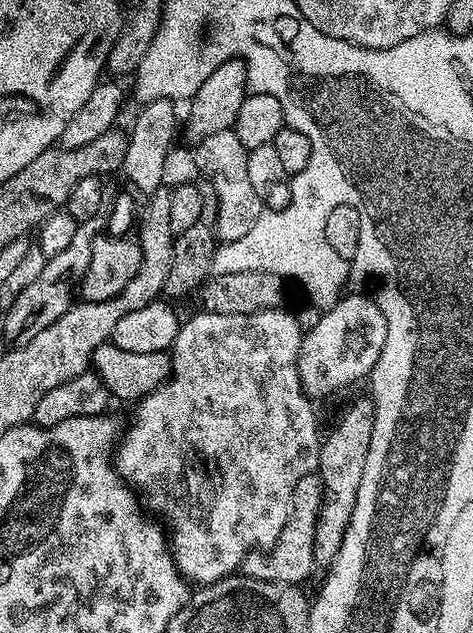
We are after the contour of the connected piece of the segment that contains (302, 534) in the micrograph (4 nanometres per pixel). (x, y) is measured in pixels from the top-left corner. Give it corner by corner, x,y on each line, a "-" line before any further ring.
317,473
304,476
300,484
296,484
294,504
290,508
290,518
284,524
276,544
266,549
256,549
247,554
240,567
241,573
247,578
283,582
289,586
305,583
305,578
316,570
314,565
314,541
316,540
316,520
318,509
322,503
322,481

